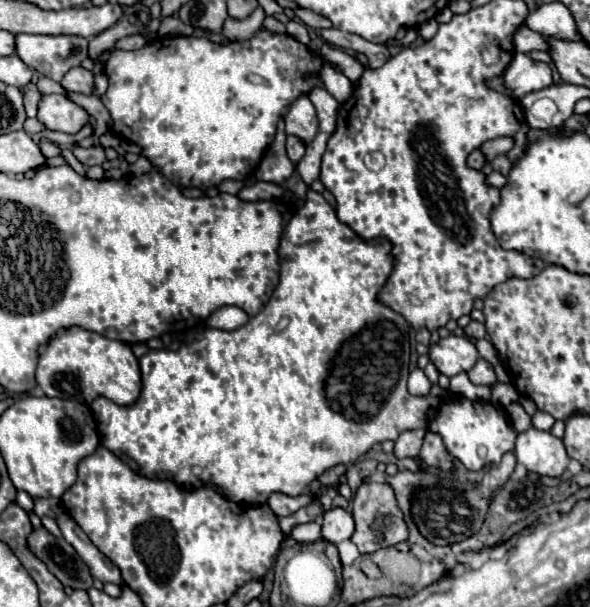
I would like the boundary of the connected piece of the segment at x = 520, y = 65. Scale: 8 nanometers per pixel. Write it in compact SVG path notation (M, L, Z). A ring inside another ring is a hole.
M521 52L513 54L513 60L511 64L507 64L501 80L505 88L509 88L515 94L515 100L521 100L525 94L543 90L553 84L549 64L535 62Z

